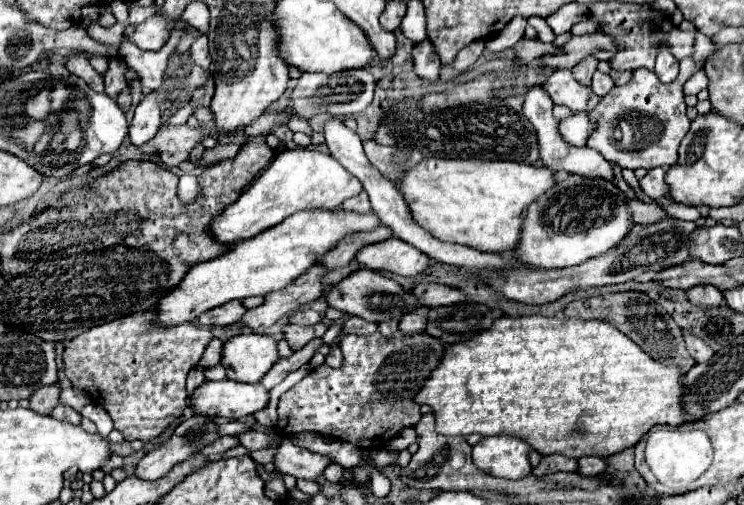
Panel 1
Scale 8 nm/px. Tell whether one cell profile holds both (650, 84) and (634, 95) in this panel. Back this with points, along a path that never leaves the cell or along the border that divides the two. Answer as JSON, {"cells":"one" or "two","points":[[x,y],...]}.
{"cells":"one","points":[[640,89]]}

